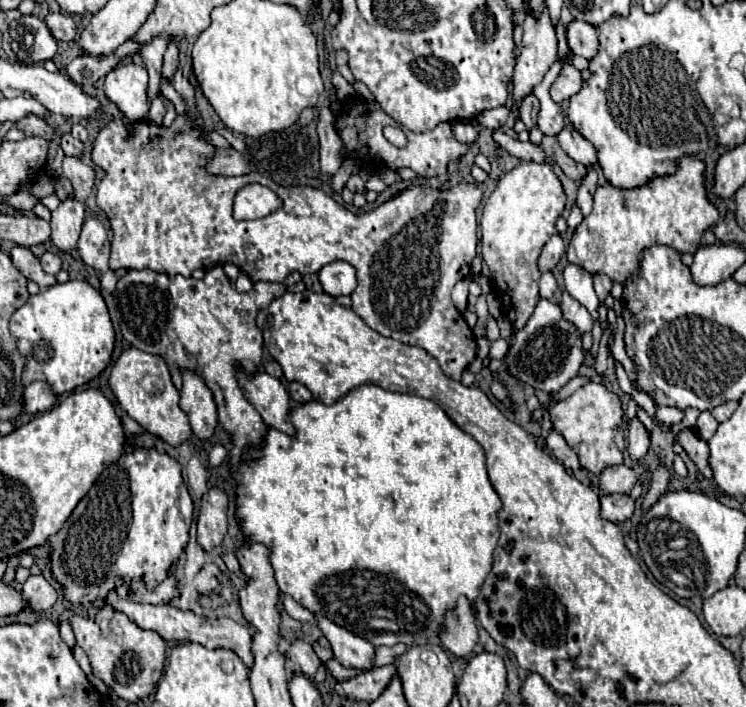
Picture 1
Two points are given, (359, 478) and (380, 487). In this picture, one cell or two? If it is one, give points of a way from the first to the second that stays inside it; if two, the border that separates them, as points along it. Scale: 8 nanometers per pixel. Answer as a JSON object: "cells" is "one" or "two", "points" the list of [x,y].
{"cells":"one","points":[[369,490]]}

